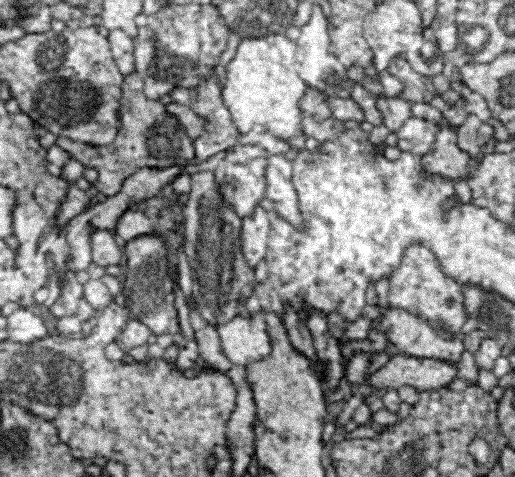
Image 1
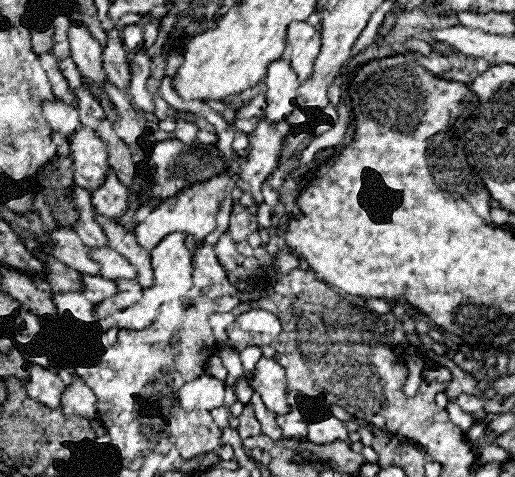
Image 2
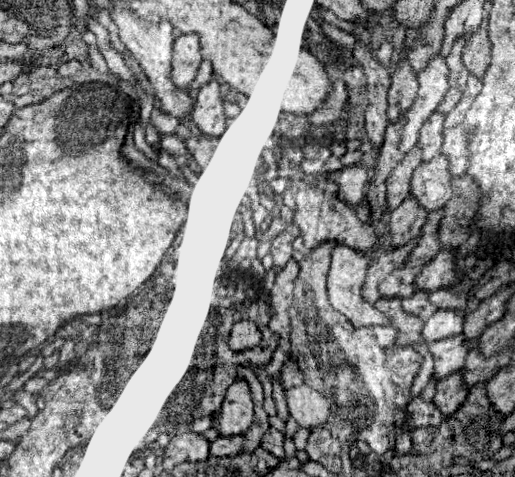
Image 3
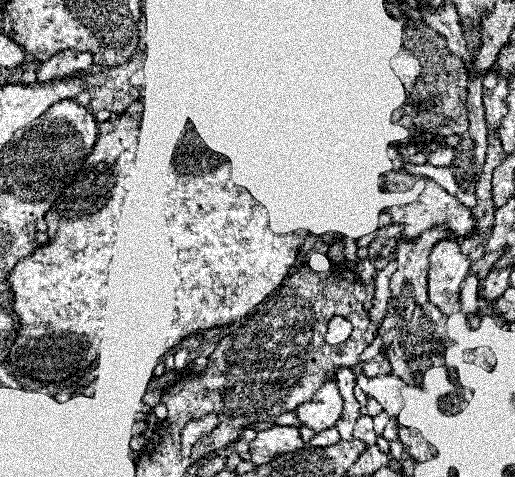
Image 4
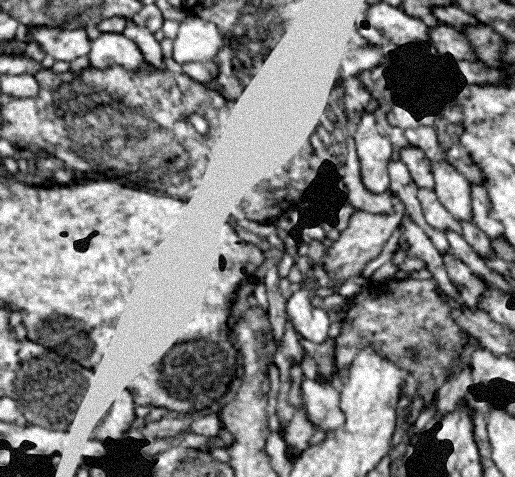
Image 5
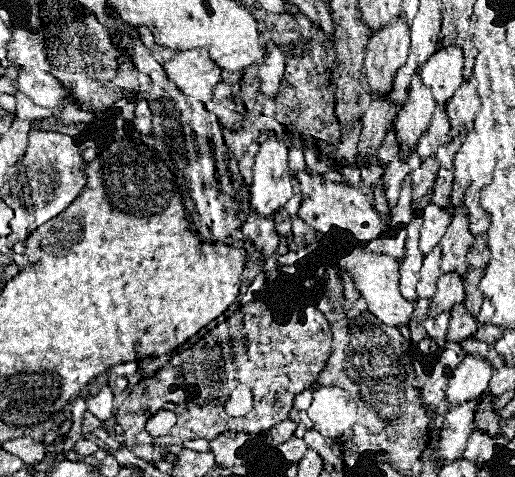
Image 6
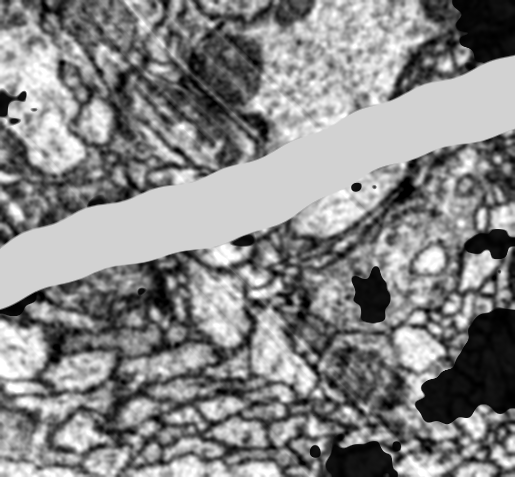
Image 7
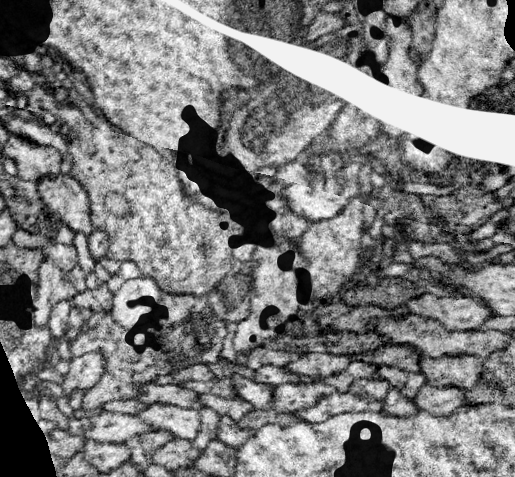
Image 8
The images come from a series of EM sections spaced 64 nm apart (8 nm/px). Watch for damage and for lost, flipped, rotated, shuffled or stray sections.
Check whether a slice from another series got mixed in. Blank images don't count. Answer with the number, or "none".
1

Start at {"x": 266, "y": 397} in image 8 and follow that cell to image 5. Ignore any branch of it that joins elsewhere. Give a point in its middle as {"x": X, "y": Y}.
{"x": 426, "y": 137}

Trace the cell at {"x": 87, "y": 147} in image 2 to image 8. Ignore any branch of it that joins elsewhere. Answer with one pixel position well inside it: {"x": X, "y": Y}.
{"x": 289, "y": 397}

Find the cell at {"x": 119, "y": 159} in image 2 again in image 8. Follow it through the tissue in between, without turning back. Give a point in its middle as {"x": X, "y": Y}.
{"x": 315, "y": 366}

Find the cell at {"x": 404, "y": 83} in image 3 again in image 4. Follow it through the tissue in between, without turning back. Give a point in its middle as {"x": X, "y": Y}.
{"x": 495, "y": 90}

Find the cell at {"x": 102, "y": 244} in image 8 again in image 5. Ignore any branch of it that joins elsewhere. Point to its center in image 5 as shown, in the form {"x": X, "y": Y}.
{"x": 150, "y": 48}

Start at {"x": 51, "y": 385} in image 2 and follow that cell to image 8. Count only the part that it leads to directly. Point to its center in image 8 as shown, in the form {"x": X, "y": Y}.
{"x": 107, "y": 458}

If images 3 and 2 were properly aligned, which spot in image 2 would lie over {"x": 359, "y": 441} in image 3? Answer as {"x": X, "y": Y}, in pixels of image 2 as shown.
{"x": 157, "y": 432}

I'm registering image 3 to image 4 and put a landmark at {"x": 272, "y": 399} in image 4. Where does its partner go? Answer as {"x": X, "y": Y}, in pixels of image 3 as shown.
{"x": 179, "y": 406}

